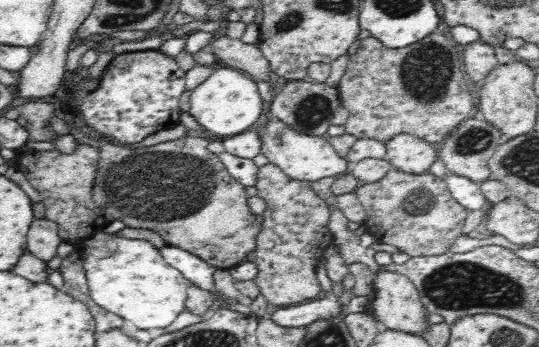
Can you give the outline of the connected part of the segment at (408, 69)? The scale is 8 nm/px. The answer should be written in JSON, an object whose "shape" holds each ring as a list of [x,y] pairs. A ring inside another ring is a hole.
{"shape":[[[436,33],[400,49],[387,48],[373,36],[360,40],[357,52],[350,56],[336,87],[341,106],[349,112],[349,118],[344,124],[346,132],[358,139],[375,139],[384,143],[396,134],[410,134],[425,142],[440,145],[461,121],[469,117],[474,105],[473,98],[467,91],[469,83],[461,73],[460,54],[461,47],[453,39],[449,40],[443,34]],[[435,62],[445,62],[445,66],[439,64],[439,68],[435,68]]]}

